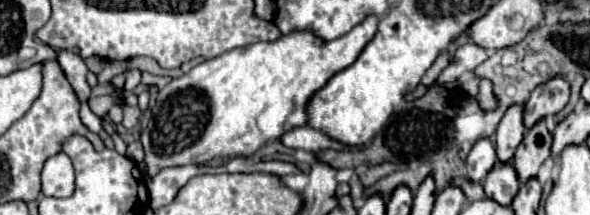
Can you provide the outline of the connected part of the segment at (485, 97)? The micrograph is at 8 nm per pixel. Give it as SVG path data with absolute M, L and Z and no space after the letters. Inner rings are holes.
M481 79L479 83L479 89L481 89L481 97L479 97L479 107L489 111L489 109L495 109L497 107L497 101L493 99L493 87L491 87L491 81L487 79Z

